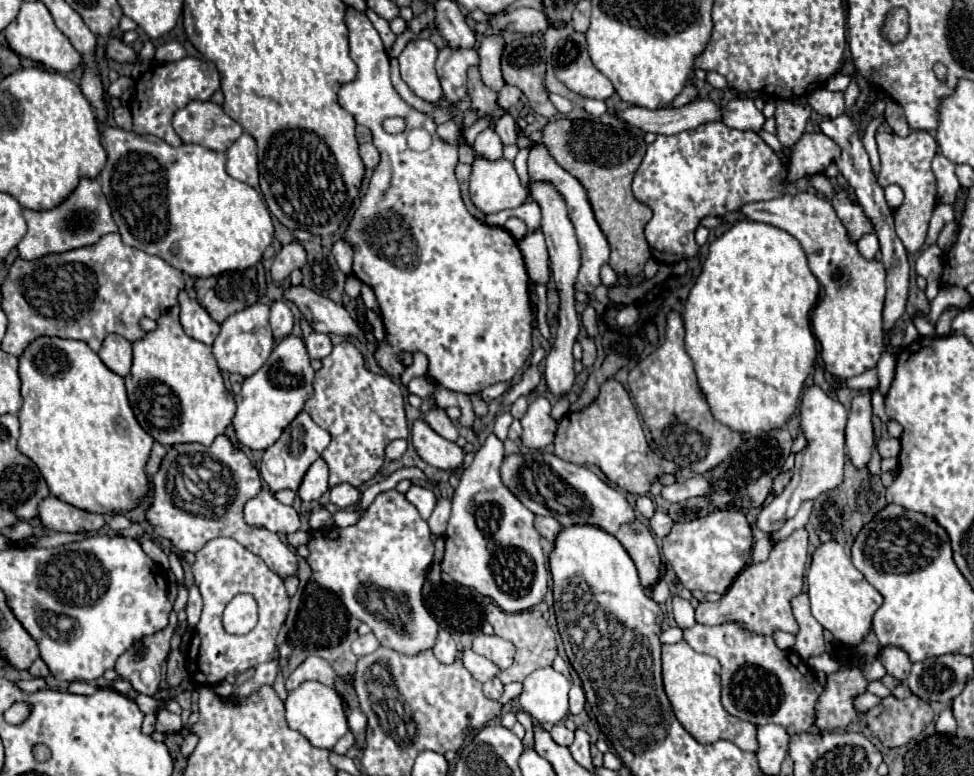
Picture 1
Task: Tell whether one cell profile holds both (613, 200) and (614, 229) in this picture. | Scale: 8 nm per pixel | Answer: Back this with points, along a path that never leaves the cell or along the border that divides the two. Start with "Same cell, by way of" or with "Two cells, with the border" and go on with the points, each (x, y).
Same cell, by way of (608, 215)

